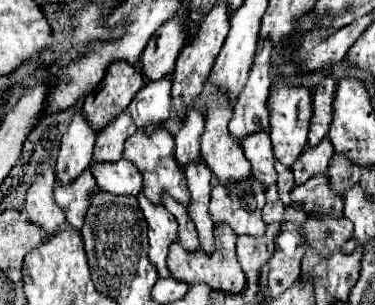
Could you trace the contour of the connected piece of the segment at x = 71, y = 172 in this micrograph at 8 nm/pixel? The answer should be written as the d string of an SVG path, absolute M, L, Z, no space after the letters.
M79 112L73 116L69 130L61 138L61 150L55 164L55 178L59 184L71 184L85 168L89 168L93 158L97 132Z

